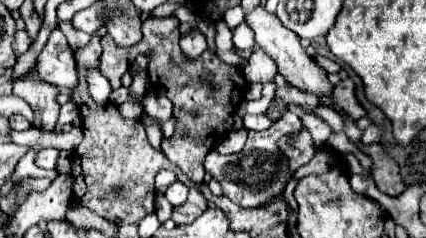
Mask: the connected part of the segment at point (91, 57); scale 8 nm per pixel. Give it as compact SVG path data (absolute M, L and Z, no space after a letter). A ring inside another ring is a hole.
M92 35L92 41L86 47L82 47L74 53L78 67L82 67L86 71L100 67L100 55L102 55L102 47L100 47L100 39L96 35Z

